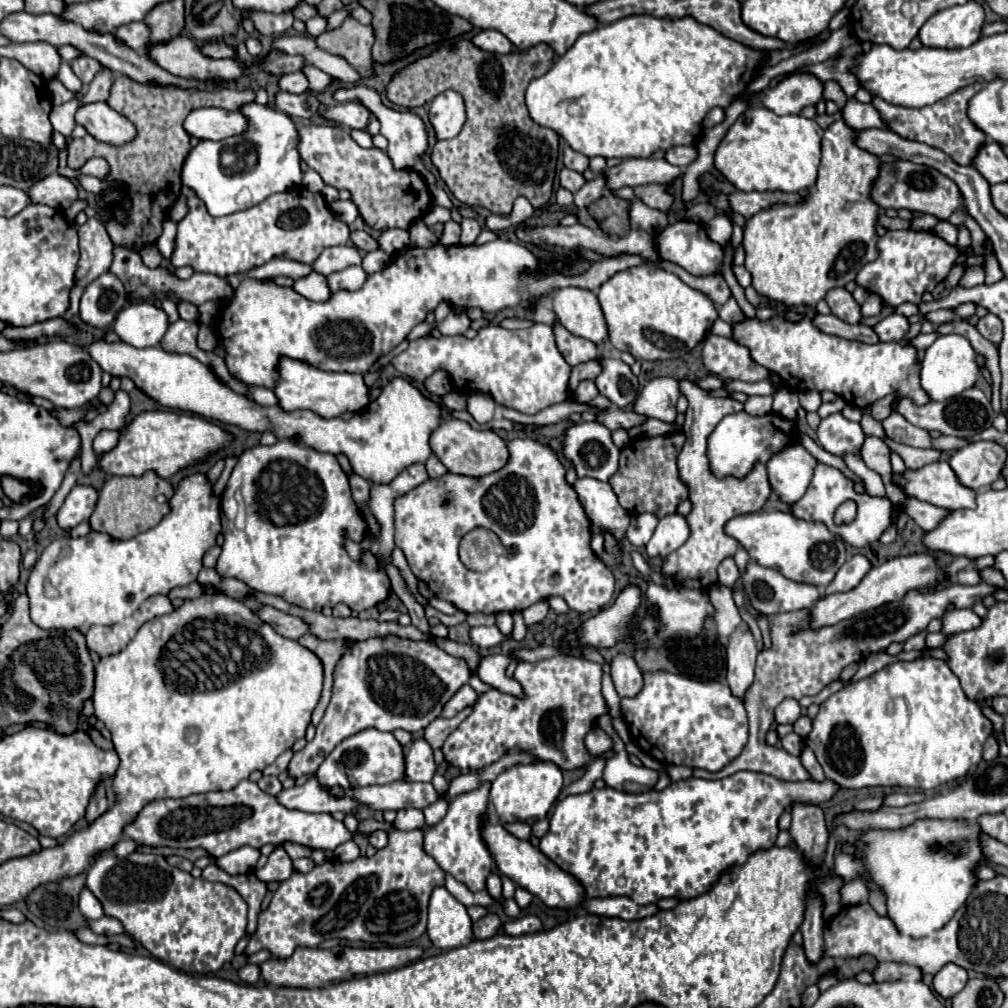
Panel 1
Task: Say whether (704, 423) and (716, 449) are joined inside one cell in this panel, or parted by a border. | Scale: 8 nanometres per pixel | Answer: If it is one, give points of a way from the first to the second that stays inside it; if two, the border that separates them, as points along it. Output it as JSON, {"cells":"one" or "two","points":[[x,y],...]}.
{"cells":"two","points":[[730,414],[717,424],[717,427],[710,433],[707,440],[707,458],[709,459],[710,471],[717,477]]}

